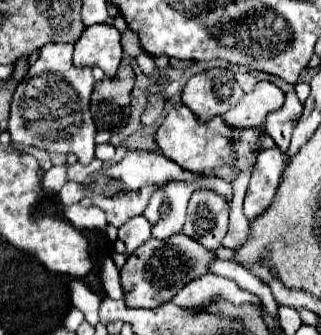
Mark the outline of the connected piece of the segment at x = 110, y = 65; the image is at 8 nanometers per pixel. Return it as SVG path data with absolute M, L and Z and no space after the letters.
M94 24L84 30L80 40L74 44L74 66L98 66L108 78L112 78L122 62L120 32L110 24Z

